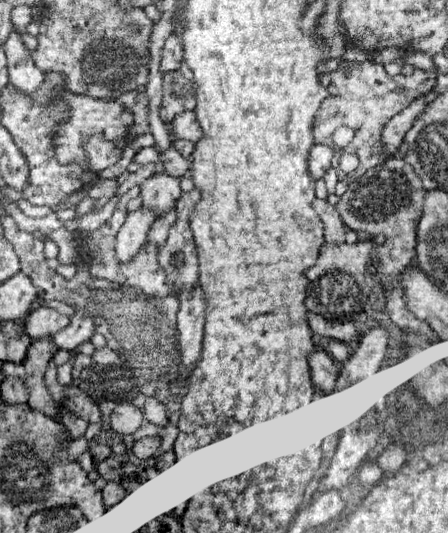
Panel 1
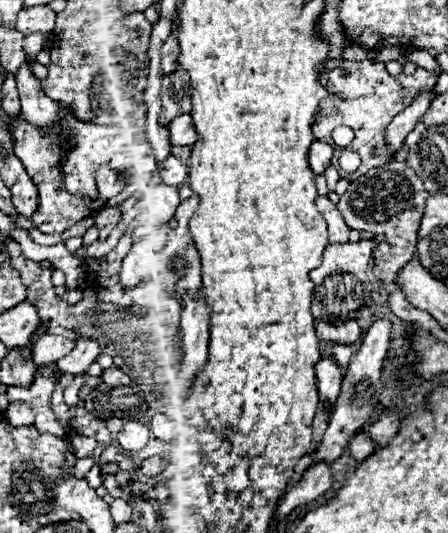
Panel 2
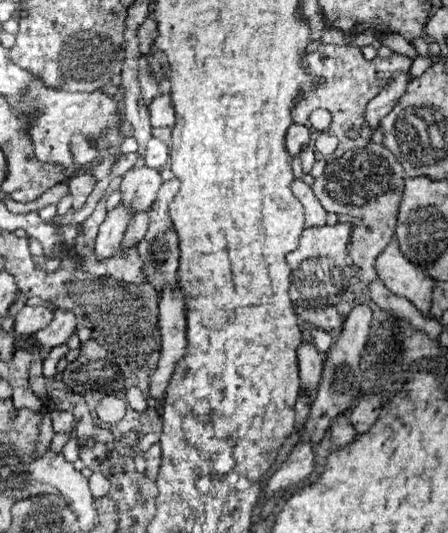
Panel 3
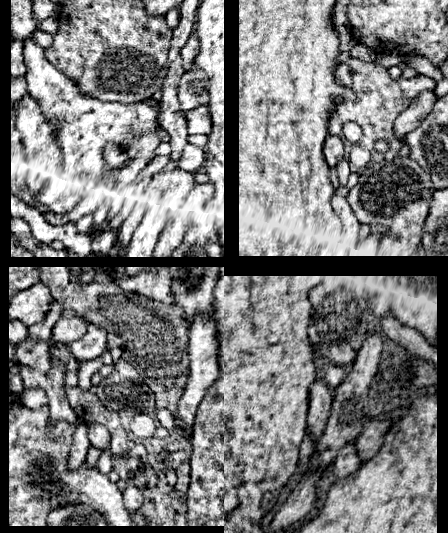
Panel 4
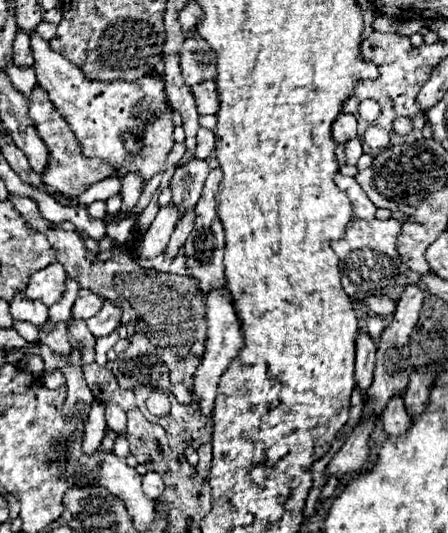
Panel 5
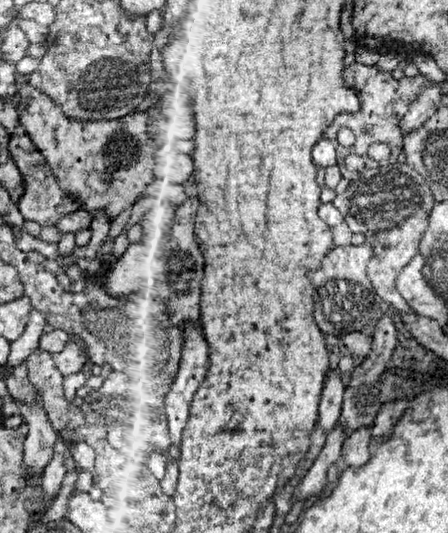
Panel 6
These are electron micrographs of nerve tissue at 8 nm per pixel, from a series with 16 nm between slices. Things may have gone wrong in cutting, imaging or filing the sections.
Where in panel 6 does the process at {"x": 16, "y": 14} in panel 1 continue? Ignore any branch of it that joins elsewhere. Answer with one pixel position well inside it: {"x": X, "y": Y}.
{"x": 36, "y": 33}

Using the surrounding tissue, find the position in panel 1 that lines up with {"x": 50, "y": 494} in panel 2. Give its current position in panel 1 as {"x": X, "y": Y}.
{"x": 41, "y": 479}

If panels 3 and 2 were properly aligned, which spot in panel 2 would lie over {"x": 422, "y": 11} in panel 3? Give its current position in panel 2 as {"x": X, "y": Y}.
{"x": 447, "y": 27}

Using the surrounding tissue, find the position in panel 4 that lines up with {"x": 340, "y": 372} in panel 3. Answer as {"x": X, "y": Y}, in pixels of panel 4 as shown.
{"x": 348, "y": 404}

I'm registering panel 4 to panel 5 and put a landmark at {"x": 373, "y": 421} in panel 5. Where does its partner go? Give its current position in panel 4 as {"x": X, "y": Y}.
{"x": 320, "y": 469}

